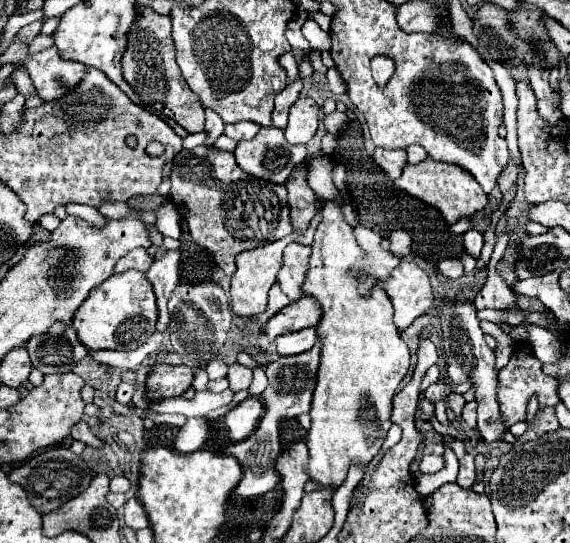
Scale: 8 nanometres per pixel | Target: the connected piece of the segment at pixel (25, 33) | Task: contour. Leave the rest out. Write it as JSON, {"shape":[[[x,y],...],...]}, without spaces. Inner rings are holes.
{"shape":[[[42,19],[40,21],[34,21],[34,23],[30,23],[30,25],[26,25],[20,33],[18,33],[18,37],[22,37],[22,39],[26,39],[26,41],[32,41],[38,33],[40,33],[40,29],[42,29]]]}

